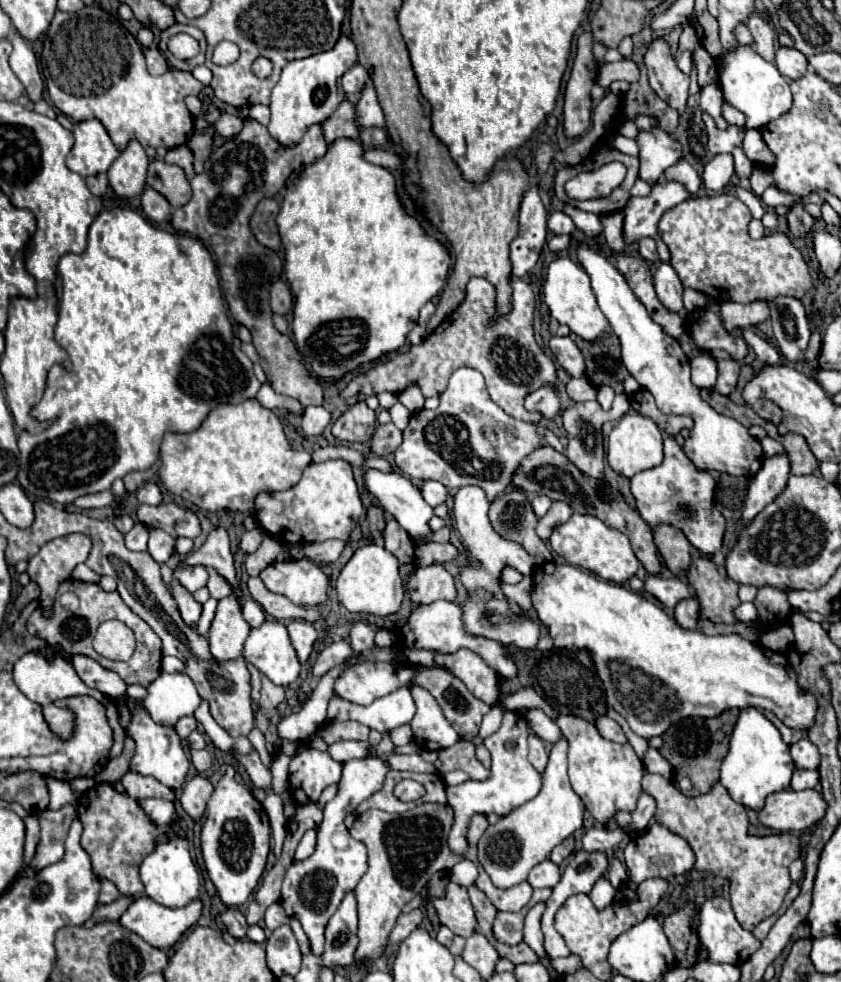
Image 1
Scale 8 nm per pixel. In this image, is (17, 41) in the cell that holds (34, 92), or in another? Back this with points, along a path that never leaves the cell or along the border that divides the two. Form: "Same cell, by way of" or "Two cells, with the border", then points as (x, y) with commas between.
Same cell, by way of (27, 67)

